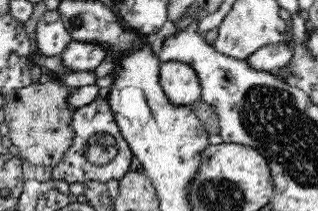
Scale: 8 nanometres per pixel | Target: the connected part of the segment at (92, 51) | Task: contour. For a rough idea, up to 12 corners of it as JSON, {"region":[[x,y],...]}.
{"region":[[71,40],[60,58],[67,71],[92,71],[103,44]]}

